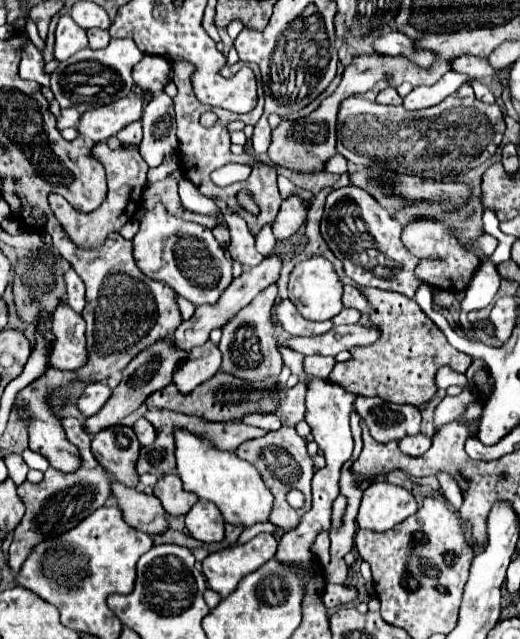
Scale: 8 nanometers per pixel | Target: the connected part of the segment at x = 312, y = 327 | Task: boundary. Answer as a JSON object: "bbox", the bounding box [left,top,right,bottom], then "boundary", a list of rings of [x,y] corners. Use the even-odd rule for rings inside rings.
{"bbox":[277,299,333,335],"boundary":[[[289,299],[281,301],[281,305],[277,307],[277,319],[289,335],[321,335],[333,327],[331,321],[323,321],[323,323],[307,321],[305,317],[299,315],[299,311]]]}

